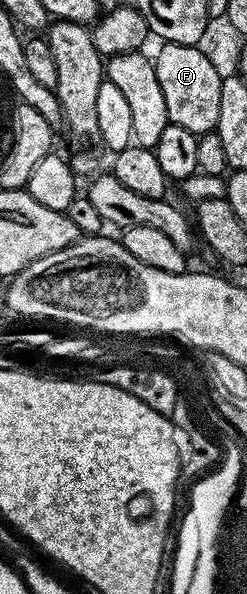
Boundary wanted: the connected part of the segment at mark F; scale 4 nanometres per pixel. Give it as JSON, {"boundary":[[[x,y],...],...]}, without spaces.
{"boundary":[[[163,43],[158,56],[153,57],[156,78],[160,78],[160,91],[168,105],[170,123],[182,126],[195,134],[217,129],[220,118],[220,86],[222,78],[216,74],[209,58],[193,44]]]}

